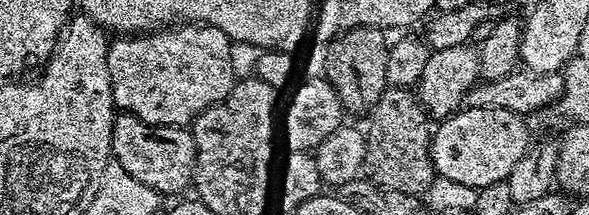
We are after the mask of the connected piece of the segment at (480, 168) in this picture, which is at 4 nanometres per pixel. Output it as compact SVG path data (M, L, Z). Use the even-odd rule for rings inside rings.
M461 108L459 113L445 117L435 126L432 138L432 157L436 160L437 172L445 181L466 183L468 187L481 189L490 183L506 181L508 176L518 167L518 163L528 154L528 125L521 114L509 109L473 109Z

